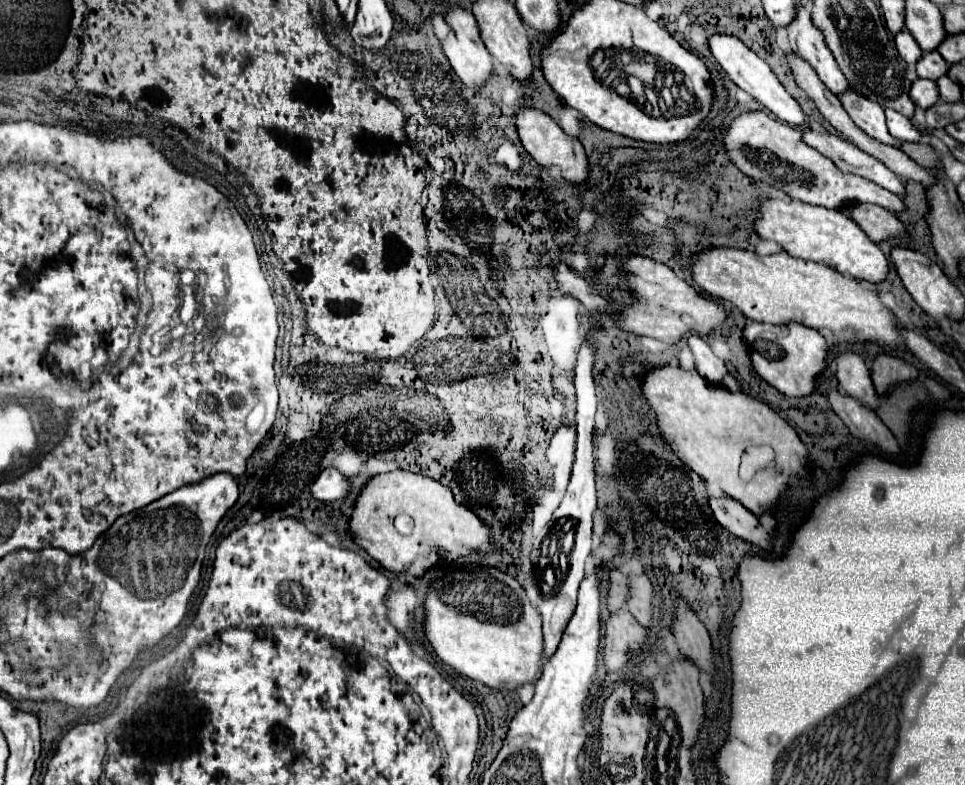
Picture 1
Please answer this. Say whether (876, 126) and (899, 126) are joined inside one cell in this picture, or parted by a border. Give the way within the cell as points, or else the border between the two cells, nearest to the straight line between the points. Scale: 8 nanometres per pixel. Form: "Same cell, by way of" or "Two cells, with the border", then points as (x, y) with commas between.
Two cells, with the border (885, 108), (885, 120), (890, 135), (894, 137), (894, 139), (897, 139), (899, 142), (902, 143)

